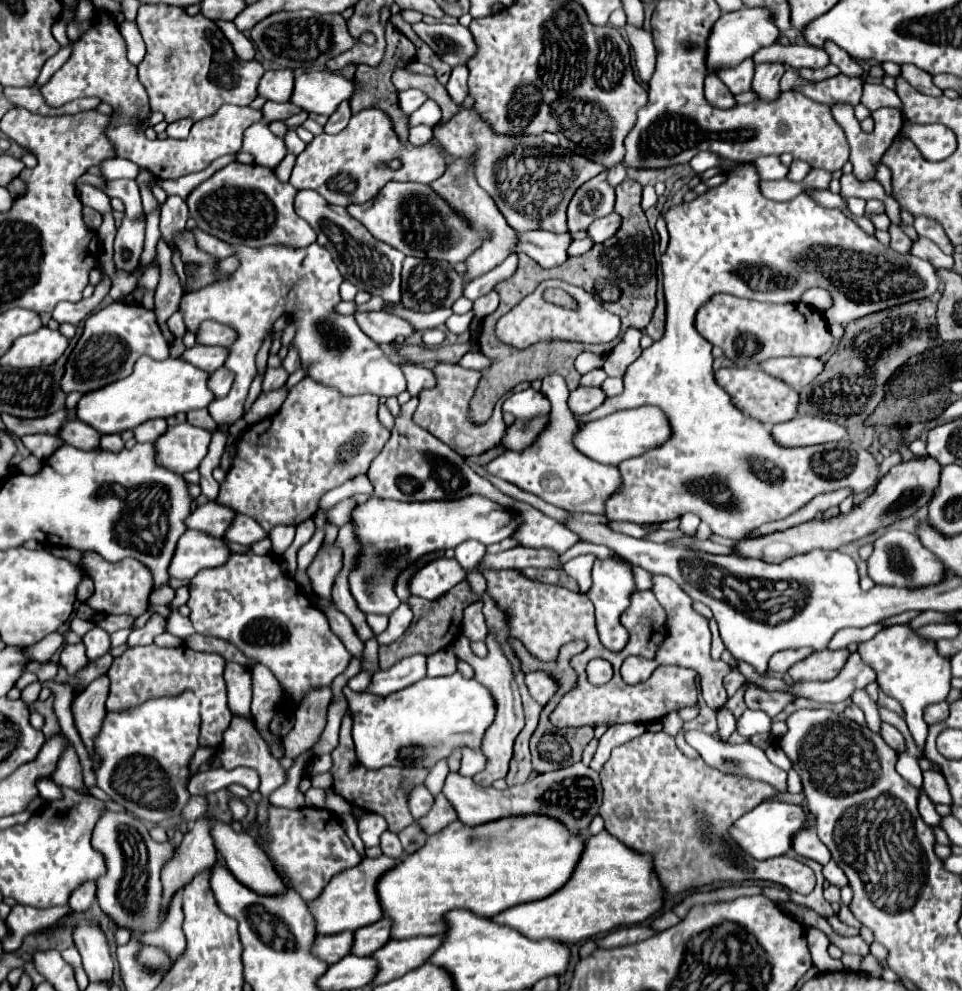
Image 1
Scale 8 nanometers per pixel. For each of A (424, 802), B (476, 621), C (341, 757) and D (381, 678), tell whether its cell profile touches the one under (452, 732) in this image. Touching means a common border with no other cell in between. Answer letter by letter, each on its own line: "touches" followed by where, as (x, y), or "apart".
A: apart
B: apart
C: touches (379, 767)
D: touches (395, 691)

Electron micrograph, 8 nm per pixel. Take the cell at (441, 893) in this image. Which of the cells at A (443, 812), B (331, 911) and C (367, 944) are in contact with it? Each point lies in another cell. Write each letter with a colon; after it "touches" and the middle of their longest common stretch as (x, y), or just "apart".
A: touches (443, 827)
B: touches (375, 888)
C: touches (389, 925)

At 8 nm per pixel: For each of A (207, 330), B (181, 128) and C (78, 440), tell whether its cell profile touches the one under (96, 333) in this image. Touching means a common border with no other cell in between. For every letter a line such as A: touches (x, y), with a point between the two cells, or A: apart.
A: apart
B: apart
C: apart

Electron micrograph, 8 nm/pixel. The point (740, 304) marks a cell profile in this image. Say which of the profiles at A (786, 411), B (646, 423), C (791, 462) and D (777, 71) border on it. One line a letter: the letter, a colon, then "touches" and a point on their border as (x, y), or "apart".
A: touches (743, 366)
B: apart
C: touches (738, 297)
D: apart

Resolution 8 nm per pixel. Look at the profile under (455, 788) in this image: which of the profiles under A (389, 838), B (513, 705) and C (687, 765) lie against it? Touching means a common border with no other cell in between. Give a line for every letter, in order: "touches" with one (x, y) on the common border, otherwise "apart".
A: apart
B: touches (480, 785)
C: touches (602, 791)

